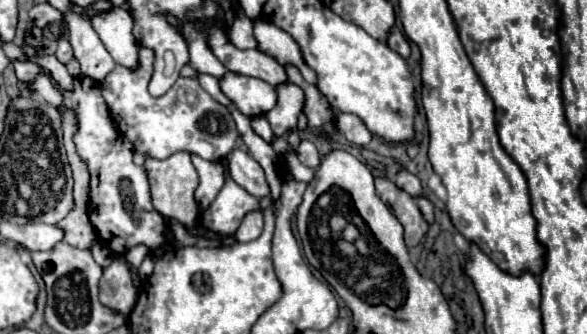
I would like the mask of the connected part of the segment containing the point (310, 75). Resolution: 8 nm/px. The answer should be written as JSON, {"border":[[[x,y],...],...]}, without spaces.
{"border":[[[255,20],[253,36],[257,40],[257,50],[259,52],[275,58],[281,66],[293,64],[309,84],[317,82],[315,72],[309,66],[303,66],[303,58],[299,58],[299,46],[295,46],[295,40],[287,32],[279,30],[271,22]]]}

